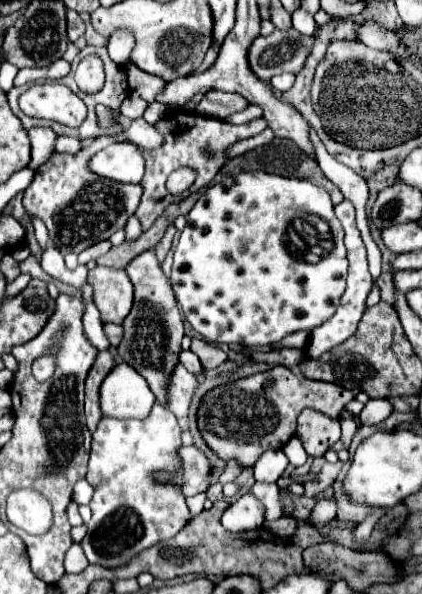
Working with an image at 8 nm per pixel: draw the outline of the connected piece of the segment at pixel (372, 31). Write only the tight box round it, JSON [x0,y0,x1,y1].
[357,23,397,53]

